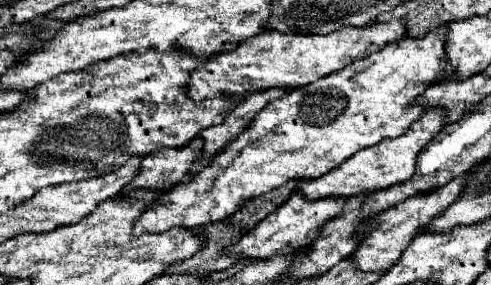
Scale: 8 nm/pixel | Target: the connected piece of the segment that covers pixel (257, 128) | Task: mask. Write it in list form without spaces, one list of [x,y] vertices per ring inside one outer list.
[[[442,24],[424,38],[406,36],[390,42],[376,54],[272,100],[190,184],[176,184],[154,208],[148,208],[134,226],[134,236],[142,232],[164,232],[174,226],[194,228],[220,222],[230,218],[244,200],[262,196],[290,178],[318,178],[358,150],[404,134],[428,110],[414,104],[414,100],[430,84],[450,78],[456,72],[446,56],[446,32],[448,24]]]

